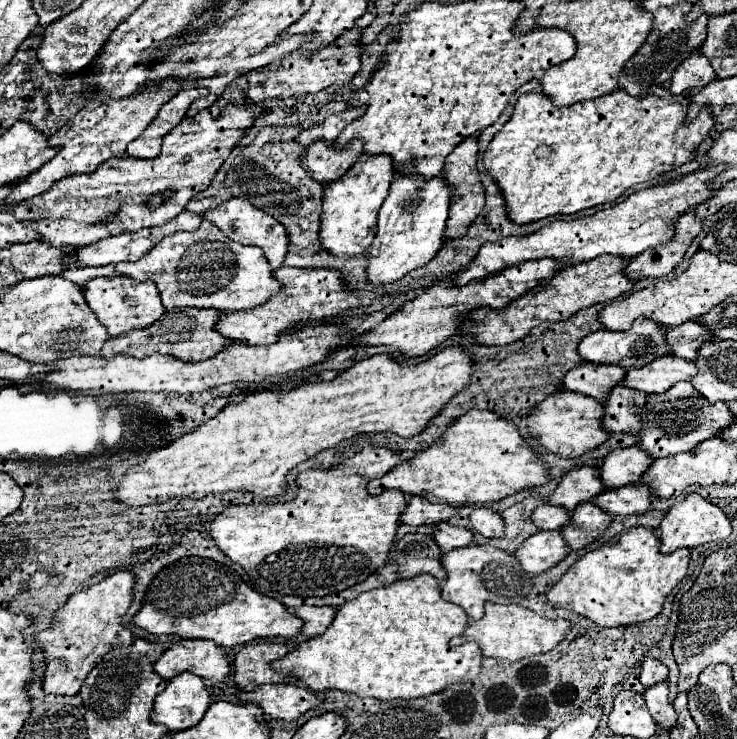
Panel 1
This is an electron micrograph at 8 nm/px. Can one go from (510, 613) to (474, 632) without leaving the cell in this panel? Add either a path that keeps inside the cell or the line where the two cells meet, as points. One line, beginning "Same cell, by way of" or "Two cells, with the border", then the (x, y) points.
Same cell, by way of (492, 621)

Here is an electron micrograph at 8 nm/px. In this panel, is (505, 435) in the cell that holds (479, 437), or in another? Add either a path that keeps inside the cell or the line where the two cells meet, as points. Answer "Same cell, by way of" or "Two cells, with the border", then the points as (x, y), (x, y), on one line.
Same cell, by way of (492, 435)

